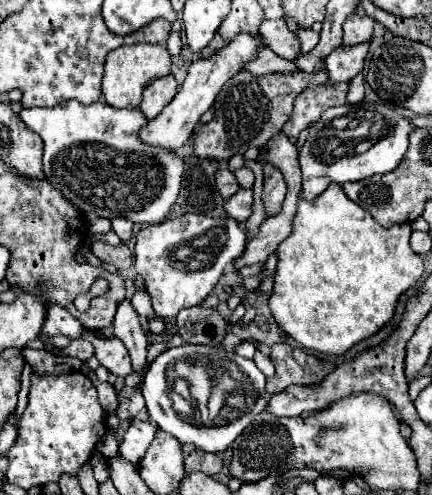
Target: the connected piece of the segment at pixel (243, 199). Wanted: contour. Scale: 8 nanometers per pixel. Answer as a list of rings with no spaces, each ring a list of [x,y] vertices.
[[[239,190],[223,204],[223,210],[227,212],[229,218],[237,220],[239,224],[245,224],[247,218],[251,216],[251,206],[253,206],[253,190]]]

